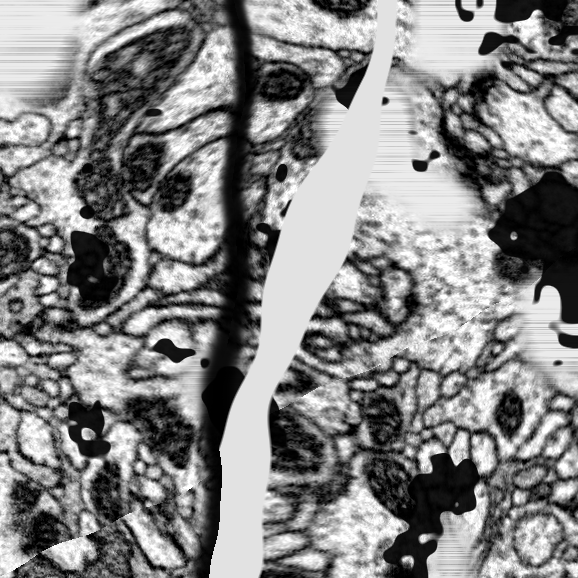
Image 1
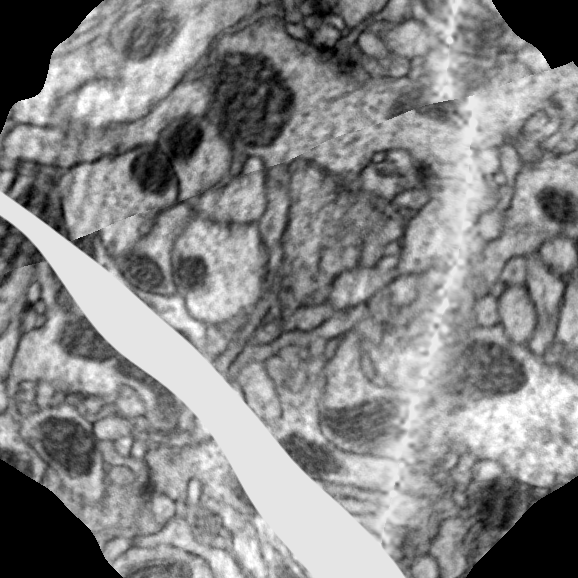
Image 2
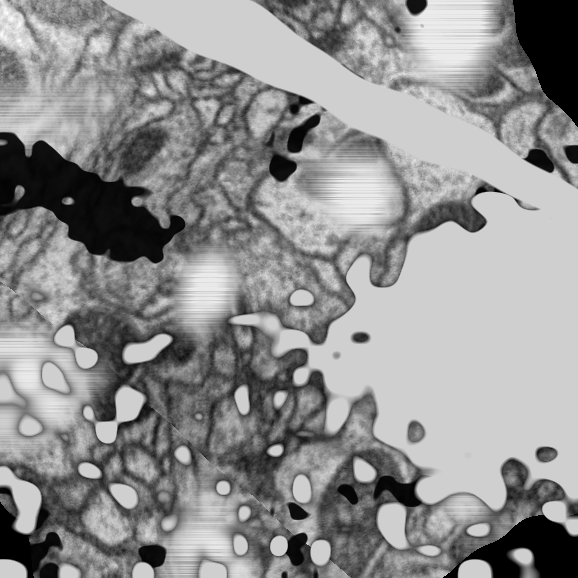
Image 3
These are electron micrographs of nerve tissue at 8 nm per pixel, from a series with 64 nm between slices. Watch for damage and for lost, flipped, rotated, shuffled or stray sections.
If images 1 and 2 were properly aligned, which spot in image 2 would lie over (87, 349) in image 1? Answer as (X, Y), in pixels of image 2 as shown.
(200, 465)

